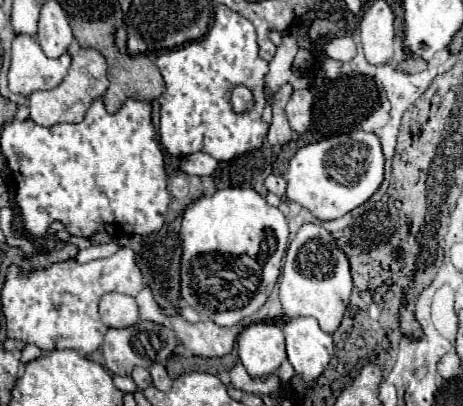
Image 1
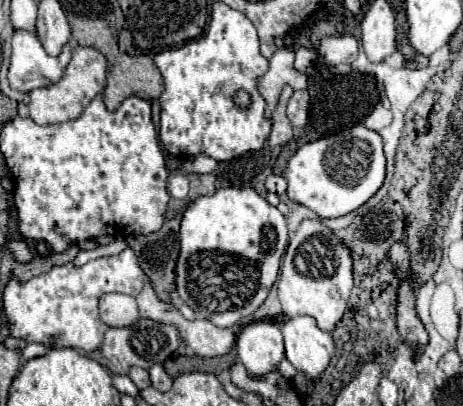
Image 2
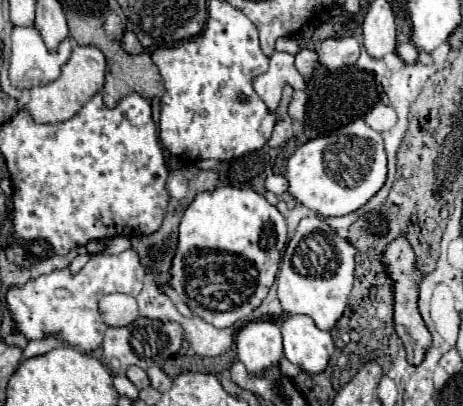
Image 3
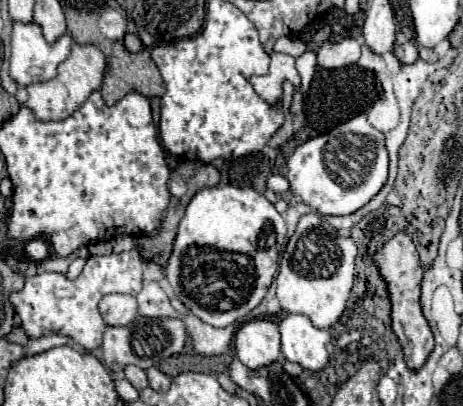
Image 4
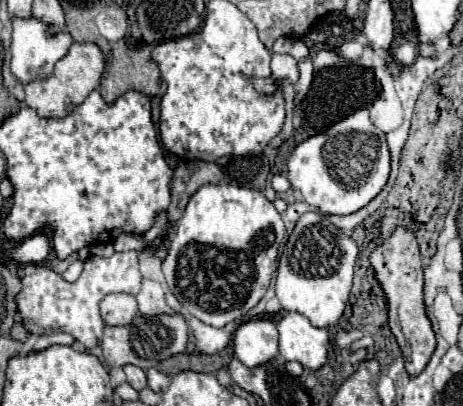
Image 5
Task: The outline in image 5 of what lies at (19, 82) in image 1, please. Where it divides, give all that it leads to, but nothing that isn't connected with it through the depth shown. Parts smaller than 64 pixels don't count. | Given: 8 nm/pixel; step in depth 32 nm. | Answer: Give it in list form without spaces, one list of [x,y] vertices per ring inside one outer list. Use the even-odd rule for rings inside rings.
[[[14,18],[12,24],[14,24],[14,32],[12,32],[10,72],[14,74],[14,78],[18,78],[22,84],[28,84],[32,80],[52,76],[54,64],[68,54],[72,36],[64,30],[64,32],[60,32],[60,36],[52,36],[52,40],[48,40],[48,36],[44,36],[44,24],[40,24],[40,20],[36,20],[36,18],[28,18],[28,20]]]

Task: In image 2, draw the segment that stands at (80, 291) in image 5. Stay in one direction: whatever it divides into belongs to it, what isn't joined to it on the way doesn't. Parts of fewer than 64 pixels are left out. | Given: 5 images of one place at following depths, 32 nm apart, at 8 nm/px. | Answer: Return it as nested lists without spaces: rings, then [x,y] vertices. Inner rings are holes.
[[[130,248],[108,258],[90,260],[84,266],[74,266],[72,262],[54,266],[50,272],[38,274],[28,282],[10,278],[4,288],[4,310],[8,316],[10,336],[44,344],[46,348],[52,348],[60,338],[64,338],[64,348],[90,354],[102,344],[104,332],[108,330],[108,326],[98,316],[100,296],[108,292],[138,296],[142,284],[144,272],[140,272],[136,254]]]

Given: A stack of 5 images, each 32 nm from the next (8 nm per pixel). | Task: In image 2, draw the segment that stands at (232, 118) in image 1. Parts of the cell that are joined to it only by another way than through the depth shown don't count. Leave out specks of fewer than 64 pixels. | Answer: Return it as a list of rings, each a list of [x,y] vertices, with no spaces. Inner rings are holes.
[[[214,2],[212,4],[212,18],[208,28],[200,38],[194,38],[190,42],[184,42],[182,46],[168,48],[160,54],[154,56],[154,64],[158,66],[166,90],[158,98],[162,106],[162,116],[160,116],[160,142],[164,148],[174,154],[174,156],[196,156],[196,154],[206,154],[212,156],[214,160],[232,160],[236,156],[242,156],[244,152],[250,150],[260,150],[262,144],[266,142],[270,134],[272,122],[264,118],[264,98],[258,94],[256,82],[260,76],[268,72],[268,60],[260,56],[258,48],[258,36],[254,24],[238,10],[228,8],[226,4]],[[244,88],[252,96],[250,108],[236,108],[234,104],[234,94],[236,90]]]

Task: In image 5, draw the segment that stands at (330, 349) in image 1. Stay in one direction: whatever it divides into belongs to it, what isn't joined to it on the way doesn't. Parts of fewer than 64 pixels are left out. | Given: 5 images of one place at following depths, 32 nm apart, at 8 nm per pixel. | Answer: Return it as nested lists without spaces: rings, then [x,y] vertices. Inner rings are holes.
[[[288,312],[278,322],[280,354],[286,360],[296,360],[304,368],[318,370],[326,364],[330,334],[326,328],[314,328],[302,314]]]

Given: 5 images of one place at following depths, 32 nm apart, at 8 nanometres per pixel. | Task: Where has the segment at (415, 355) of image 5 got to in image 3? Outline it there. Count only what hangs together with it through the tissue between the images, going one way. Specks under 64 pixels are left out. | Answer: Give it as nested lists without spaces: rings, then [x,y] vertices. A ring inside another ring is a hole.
[[[406,236],[396,238],[386,248],[384,264],[386,264],[388,274],[394,280],[394,298],[396,298],[396,302],[394,302],[394,322],[396,322],[396,332],[398,332],[398,336],[404,342],[404,348],[408,352],[408,360],[412,364],[418,364],[418,362],[422,362],[424,352],[428,350],[432,338],[430,338],[430,332],[428,332],[428,328],[426,328],[426,324],[424,324],[424,320],[420,318],[420,312],[418,312],[418,304],[416,302],[418,302],[418,284],[420,284],[422,274],[420,274],[420,270],[414,264],[414,252],[412,252],[412,246],[408,244]]]

